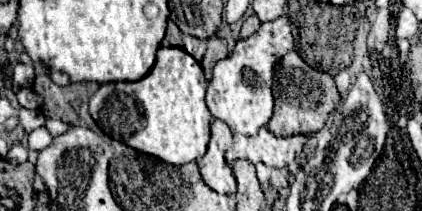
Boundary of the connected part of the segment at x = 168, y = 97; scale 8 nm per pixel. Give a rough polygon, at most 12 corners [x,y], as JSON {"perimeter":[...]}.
{"perimeter":[[180,47],[138,81],[104,83],[90,115],[172,165],[210,141],[208,81]]}

